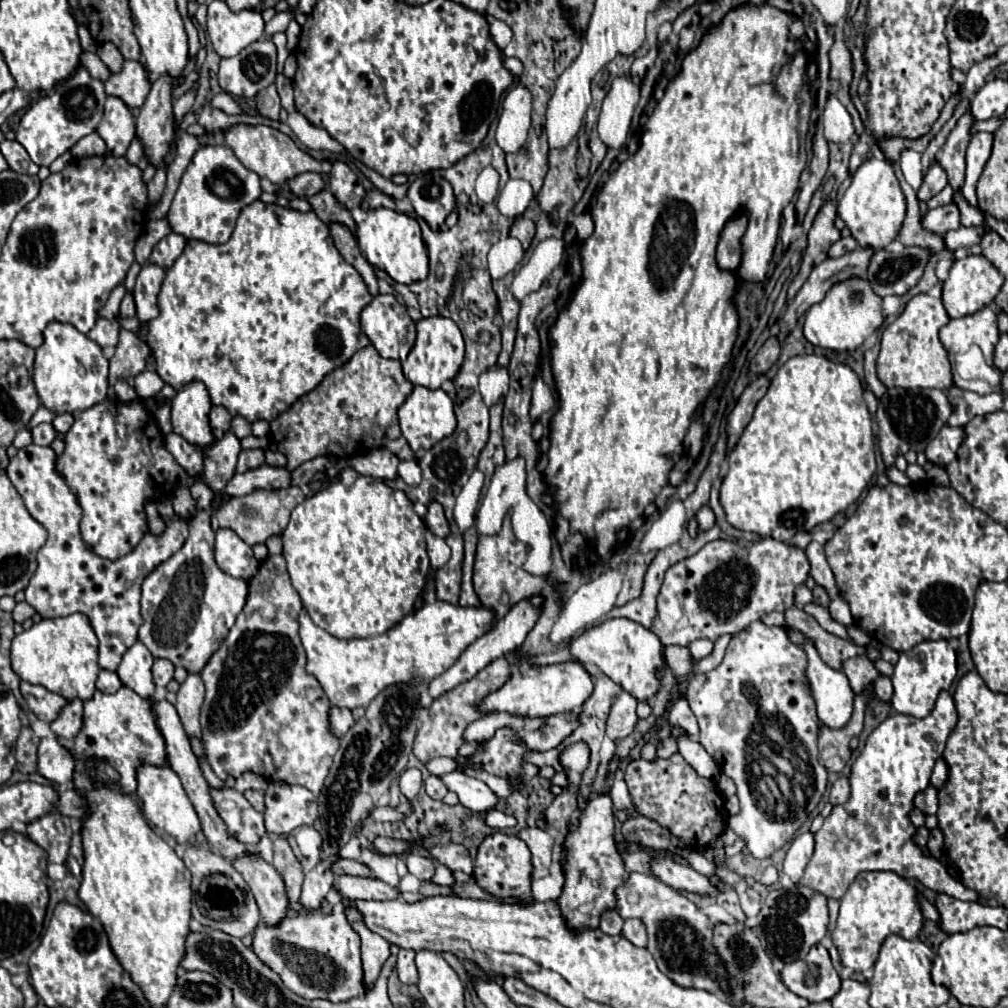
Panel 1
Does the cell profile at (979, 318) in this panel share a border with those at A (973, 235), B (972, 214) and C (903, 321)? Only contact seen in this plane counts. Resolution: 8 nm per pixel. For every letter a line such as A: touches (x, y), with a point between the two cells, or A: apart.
A: apart
B: apart
C: touches (942, 342)

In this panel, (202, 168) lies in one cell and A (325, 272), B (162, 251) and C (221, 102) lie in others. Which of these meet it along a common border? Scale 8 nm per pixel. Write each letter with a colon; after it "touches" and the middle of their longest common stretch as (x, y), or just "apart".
A: touches (230, 234)
B: touches (179, 233)
C: apart

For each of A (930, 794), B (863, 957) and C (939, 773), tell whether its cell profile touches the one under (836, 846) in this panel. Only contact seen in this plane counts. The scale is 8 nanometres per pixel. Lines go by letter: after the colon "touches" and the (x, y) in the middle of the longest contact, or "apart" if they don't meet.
A: touches (917, 793)
B: touches (876, 870)
C: touches (932, 770)

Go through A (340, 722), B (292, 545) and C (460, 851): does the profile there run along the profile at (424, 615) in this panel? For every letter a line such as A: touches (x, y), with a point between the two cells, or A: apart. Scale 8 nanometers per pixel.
A: touches (342, 707)
B: touches (357, 637)
C: apart

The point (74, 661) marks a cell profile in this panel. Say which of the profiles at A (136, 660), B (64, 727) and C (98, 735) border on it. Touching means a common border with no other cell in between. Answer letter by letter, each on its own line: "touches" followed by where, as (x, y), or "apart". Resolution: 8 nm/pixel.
A: apart
B: touches (75, 699)
C: touches (91, 697)

